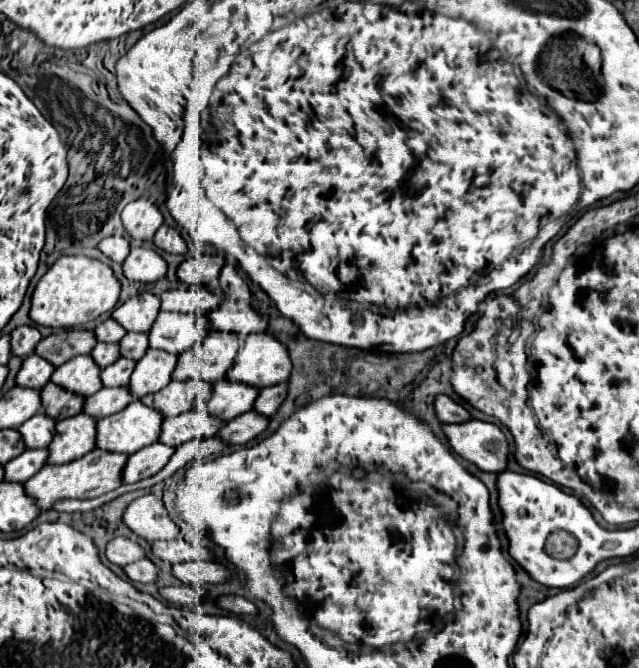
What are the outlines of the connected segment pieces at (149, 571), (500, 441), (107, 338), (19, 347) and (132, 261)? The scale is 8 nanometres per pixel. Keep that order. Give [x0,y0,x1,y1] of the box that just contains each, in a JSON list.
[[123,559,157,583],[443,419,509,473],[93,319,125,343],[11,325,41,359],[123,247,167,283]]

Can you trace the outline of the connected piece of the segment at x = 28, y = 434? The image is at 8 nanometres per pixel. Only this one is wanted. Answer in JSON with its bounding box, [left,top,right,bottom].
[17,413,53,449]

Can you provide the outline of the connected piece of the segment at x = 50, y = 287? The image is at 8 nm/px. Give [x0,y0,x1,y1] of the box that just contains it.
[29,255,121,329]

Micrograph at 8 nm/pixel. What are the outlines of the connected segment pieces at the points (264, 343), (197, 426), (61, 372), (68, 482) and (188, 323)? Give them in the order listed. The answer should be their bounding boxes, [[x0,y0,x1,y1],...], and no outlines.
[[227,333,291,389],[157,409,223,447],[51,355,101,397],[23,451,127,513],[149,313,211,353]]

